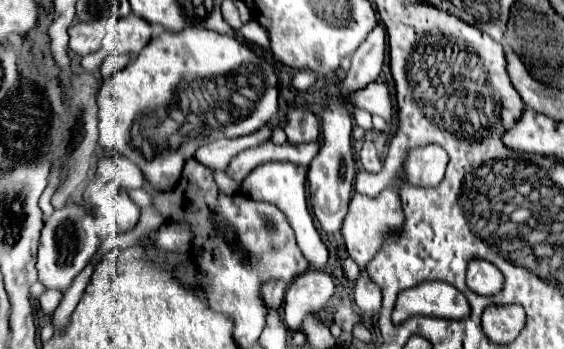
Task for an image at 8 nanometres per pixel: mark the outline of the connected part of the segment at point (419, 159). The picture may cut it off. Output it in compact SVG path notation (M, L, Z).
M438 144L412 148L402 164L404 180L414 186L438 186L444 178L448 154Z

